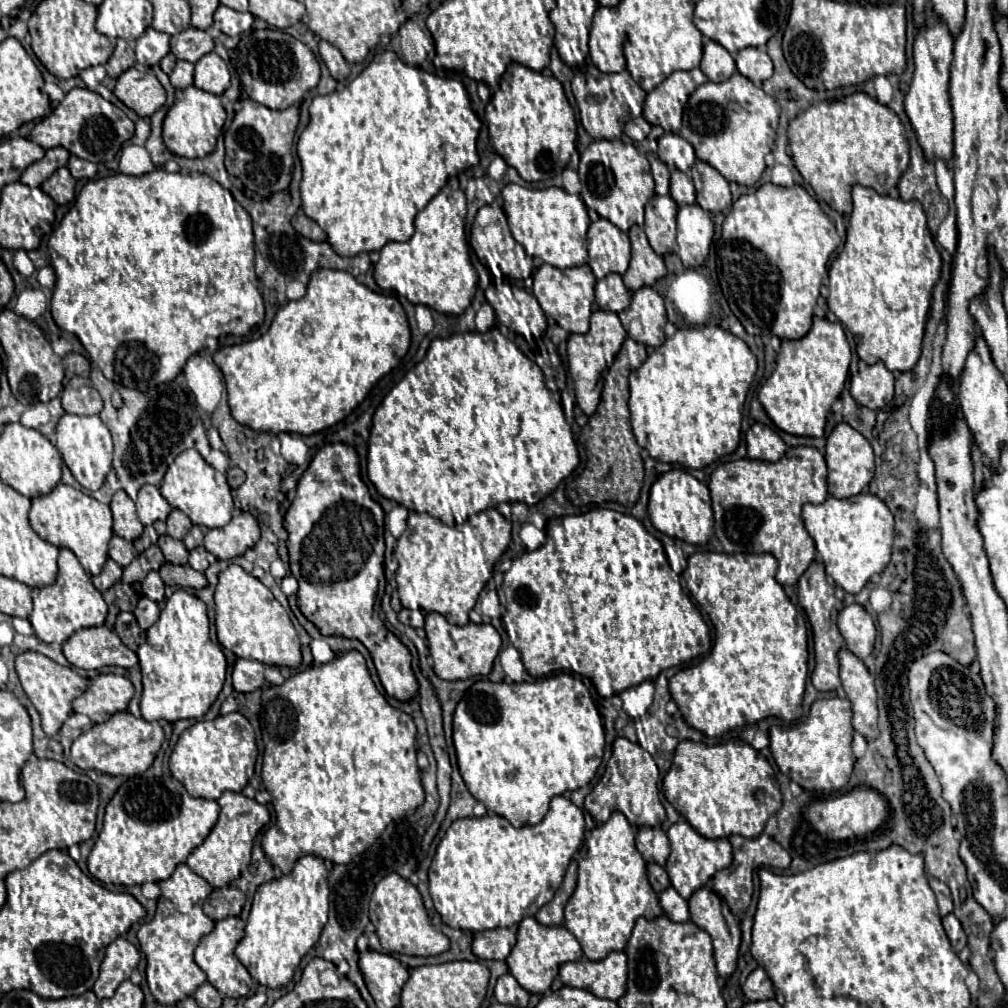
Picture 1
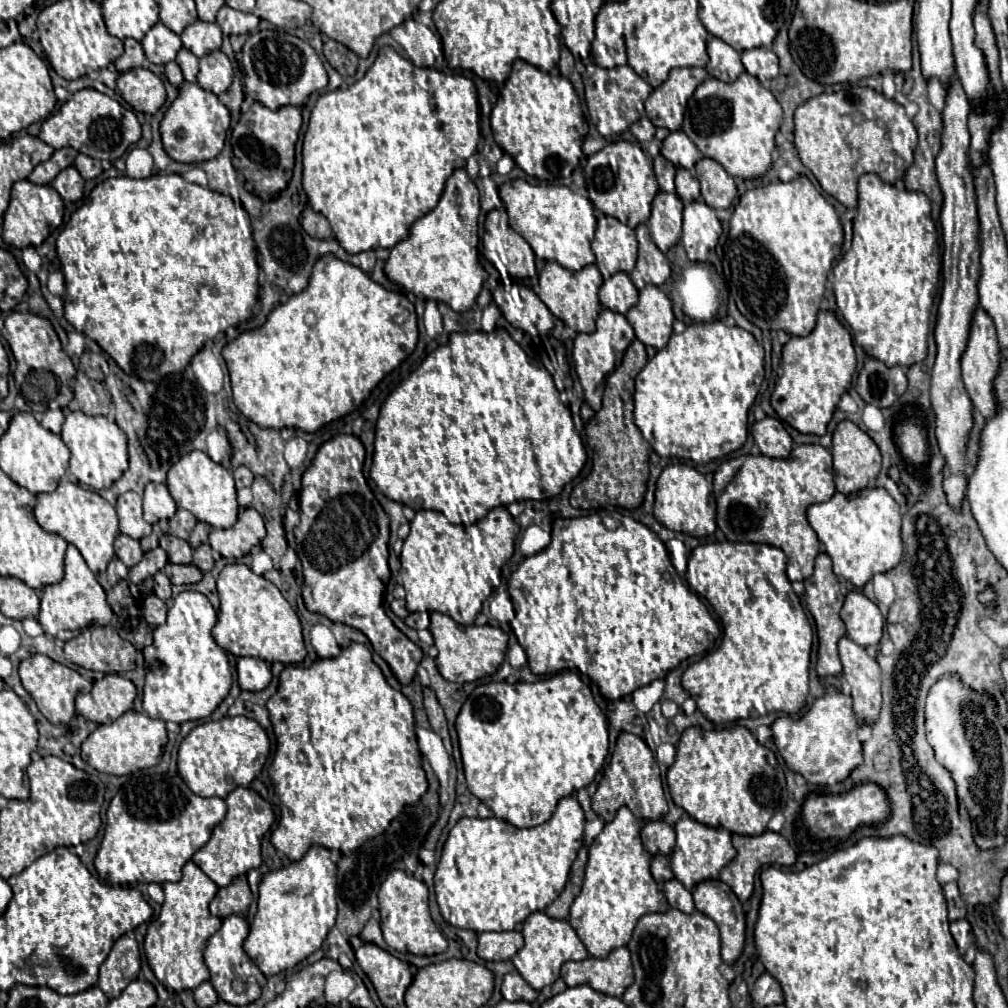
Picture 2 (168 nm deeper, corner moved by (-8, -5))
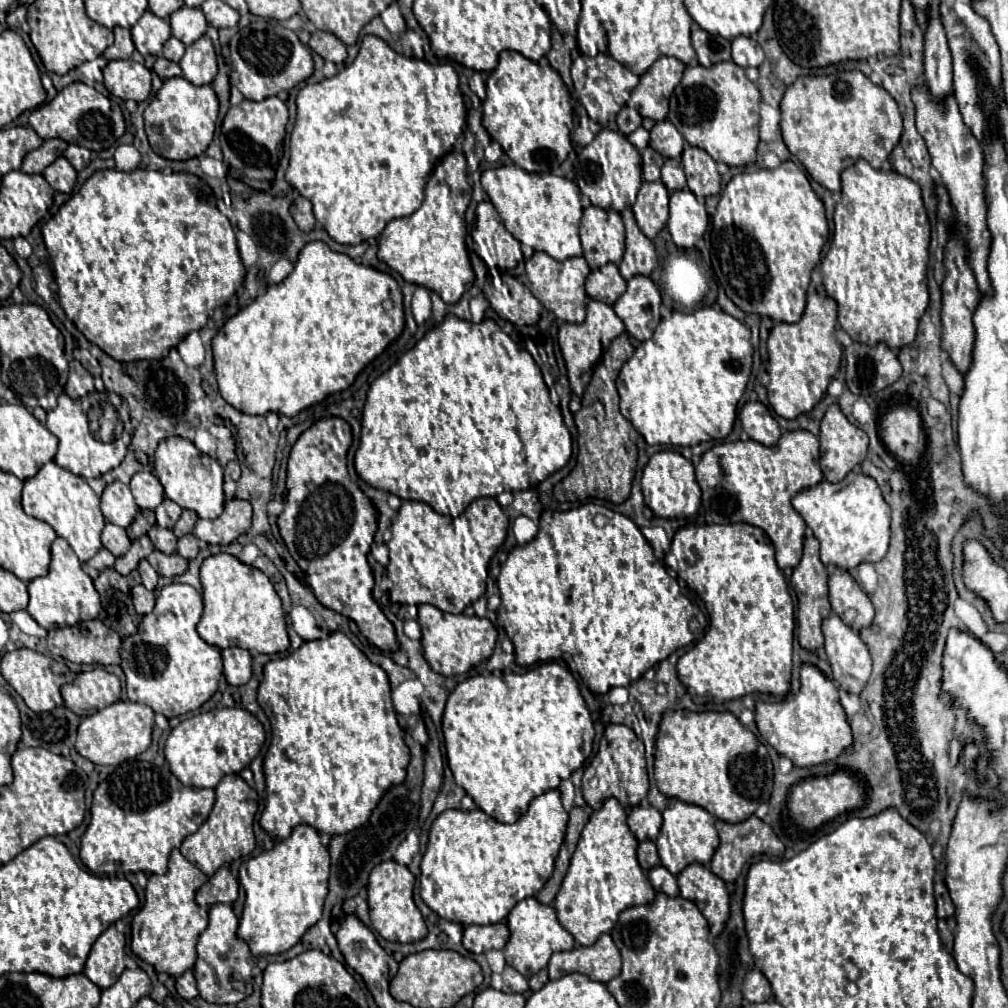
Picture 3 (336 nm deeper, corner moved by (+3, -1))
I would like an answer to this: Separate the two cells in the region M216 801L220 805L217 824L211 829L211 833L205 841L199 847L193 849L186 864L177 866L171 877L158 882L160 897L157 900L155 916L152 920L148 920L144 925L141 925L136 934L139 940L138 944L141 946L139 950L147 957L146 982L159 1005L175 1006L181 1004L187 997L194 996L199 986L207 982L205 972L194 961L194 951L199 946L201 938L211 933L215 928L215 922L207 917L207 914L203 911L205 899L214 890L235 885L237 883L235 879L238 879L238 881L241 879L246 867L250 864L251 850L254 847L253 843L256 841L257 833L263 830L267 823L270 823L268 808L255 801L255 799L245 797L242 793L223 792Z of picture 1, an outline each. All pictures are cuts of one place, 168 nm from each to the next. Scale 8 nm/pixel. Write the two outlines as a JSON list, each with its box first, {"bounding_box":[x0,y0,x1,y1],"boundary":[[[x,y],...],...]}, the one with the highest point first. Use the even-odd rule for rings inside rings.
[{"bounding_box":[186,792,270,890],"boundary":[[[223,792],[216,801],[220,805],[217,824],[211,829],[205,841],[193,849],[186,862],[189,869],[203,877],[214,890],[235,885],[235,879],[241,879],[250,864],[251,850],[257,833],[270,823],[268,808],[242,793]]]},{"bounding_box":[136,864,215,1006],"boundary":[[[187,864],[175,868],[171,877],[158,882],[160,897],[152,920],[140,926],[136,934],[140,952],[147,957],[146,982],[157,1004],[175,1006],[194,996],[195,991],[207,982],[205,972],[194,961],[194,951],[201,938],[211,933],[215,922],[203,911],[205,899],[214,888]]]}]

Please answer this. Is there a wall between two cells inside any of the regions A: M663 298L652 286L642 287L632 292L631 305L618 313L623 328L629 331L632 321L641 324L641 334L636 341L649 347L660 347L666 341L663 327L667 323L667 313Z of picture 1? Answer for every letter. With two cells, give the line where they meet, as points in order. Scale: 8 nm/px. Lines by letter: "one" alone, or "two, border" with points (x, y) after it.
A: one

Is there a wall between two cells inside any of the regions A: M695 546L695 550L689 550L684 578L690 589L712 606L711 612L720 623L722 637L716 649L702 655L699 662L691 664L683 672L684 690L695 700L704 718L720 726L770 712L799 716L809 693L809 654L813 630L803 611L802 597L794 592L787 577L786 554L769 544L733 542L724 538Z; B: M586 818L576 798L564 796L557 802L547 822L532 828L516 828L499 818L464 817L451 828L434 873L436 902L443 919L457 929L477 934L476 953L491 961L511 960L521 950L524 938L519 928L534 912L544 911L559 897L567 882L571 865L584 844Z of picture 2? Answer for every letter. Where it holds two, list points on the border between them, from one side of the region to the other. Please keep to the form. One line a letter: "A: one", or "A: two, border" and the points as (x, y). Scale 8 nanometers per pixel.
A: one
B: two, border (518, 929), (482, 931), (477, 934)

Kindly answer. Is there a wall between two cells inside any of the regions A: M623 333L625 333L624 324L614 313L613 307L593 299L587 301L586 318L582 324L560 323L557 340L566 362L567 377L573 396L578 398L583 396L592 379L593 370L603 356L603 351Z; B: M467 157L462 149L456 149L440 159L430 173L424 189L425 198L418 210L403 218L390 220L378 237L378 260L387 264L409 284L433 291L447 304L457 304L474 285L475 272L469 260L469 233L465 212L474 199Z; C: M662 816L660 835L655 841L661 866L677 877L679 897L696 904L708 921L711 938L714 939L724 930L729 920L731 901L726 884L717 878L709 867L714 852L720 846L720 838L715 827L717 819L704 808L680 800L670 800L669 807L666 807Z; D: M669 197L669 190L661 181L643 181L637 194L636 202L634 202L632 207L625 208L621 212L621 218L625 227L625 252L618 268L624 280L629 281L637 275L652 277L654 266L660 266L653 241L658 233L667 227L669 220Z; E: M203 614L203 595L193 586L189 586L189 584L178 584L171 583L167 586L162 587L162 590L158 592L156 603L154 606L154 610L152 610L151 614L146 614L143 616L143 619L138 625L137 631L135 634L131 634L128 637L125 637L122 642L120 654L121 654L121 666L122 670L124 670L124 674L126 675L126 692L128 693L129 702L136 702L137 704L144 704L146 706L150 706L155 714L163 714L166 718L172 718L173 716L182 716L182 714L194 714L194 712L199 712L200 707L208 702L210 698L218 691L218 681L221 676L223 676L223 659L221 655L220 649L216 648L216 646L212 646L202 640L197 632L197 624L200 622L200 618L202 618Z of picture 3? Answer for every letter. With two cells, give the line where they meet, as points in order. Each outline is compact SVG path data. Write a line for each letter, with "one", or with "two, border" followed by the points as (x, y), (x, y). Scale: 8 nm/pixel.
A: one
B: one
C: two, border (708, 865), (691, 863), (677, 877)
D: two, border (631, 207), (636, 225), (652, 241)
E: one

